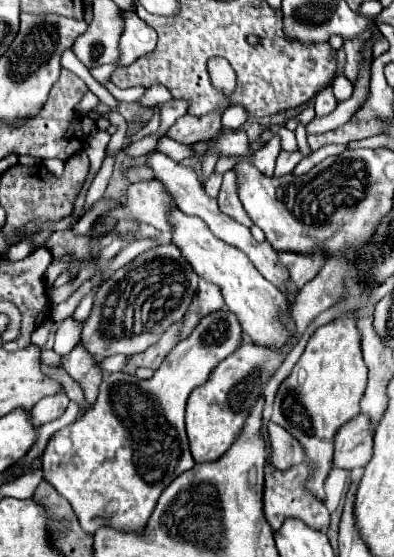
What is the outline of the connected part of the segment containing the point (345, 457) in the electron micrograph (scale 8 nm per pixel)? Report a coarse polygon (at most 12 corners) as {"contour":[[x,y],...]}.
{"contour":[[353,417],[335,435],[333,467],[365,467],[373,425]]}

